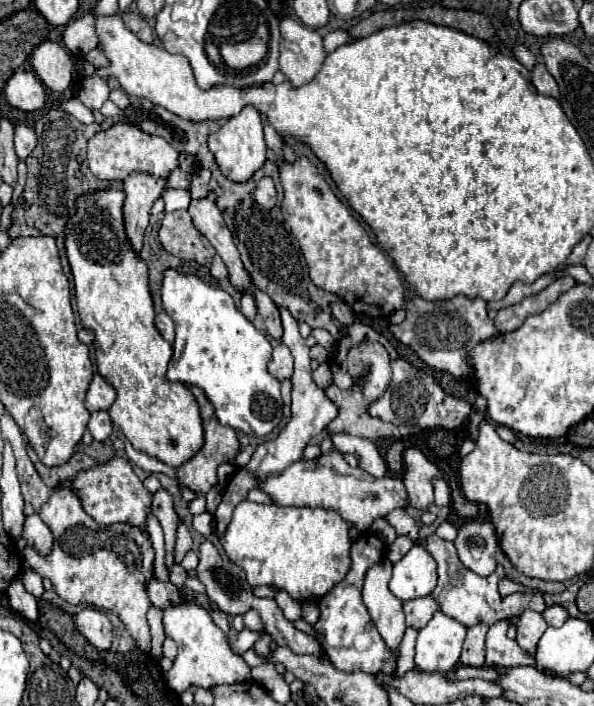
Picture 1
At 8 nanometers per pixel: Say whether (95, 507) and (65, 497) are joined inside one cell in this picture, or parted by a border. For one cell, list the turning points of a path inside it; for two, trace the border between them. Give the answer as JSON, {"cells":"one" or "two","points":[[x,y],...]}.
{"cells":"two","points":[[63,485],[74,489],[76,495],[80,498],[84,511],[96,523],[103,526],[129,523],[145,530]]}

